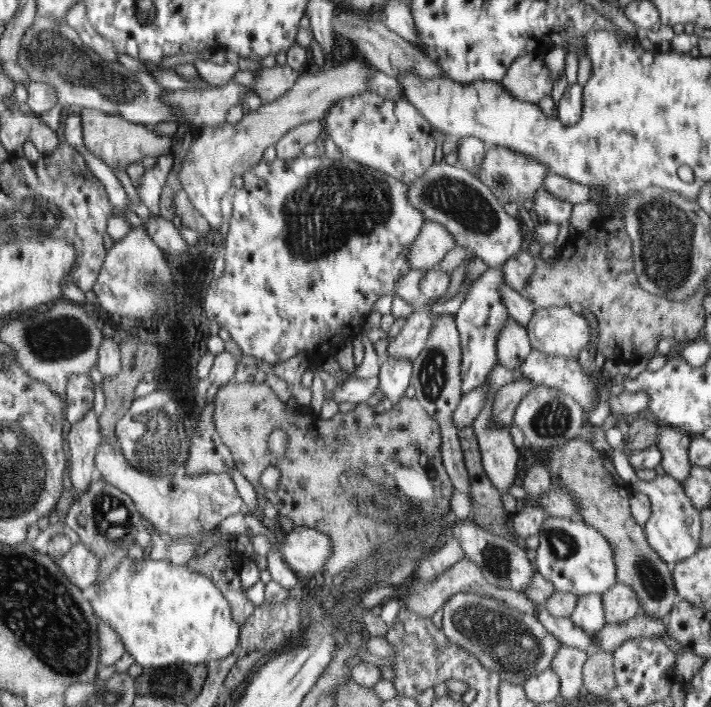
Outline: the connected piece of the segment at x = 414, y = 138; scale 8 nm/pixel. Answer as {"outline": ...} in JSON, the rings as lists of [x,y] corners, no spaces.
{"outline":[[[364,93],[340,99],[327,112],[324,127],[329,142],[338,144],[344,157],[356,164],[378,169],[388,176],[406,183],[421,178],[433,166],[436,142],[432,137],[433,128],[405,99],[390,99],[375,93]]]}

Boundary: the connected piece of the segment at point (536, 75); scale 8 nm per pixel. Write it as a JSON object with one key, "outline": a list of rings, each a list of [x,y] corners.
{"outline":[[[526,53],[526,56],[521,56],[516,62],[510,64],[509,70],[506,71],[504,78],[501,80],[501,84],[518,99],[538,105],[544,95],[551,95],[553,81],[546,64],[544,64],[544,54],[538,56],[534,53]]]}

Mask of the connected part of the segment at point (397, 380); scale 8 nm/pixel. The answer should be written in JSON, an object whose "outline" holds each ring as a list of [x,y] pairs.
{"outline":[[[386,360],[378,373],[379,389],[384,393],[384,404],[391,407],[404,397],[406,388],[411,384],[413,371],[412,361]]]}

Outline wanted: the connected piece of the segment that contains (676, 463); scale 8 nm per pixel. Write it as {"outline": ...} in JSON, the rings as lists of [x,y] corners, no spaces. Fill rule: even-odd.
{"outline":[[[663,424],[657,431],[655,444],[658,444],[662,452],[662,468],[666,475],[673,476],[678,482],[684,482],[690,475],[690,458],[688,458],[688,447],[691,435],[684,434],[680,429]]]}

